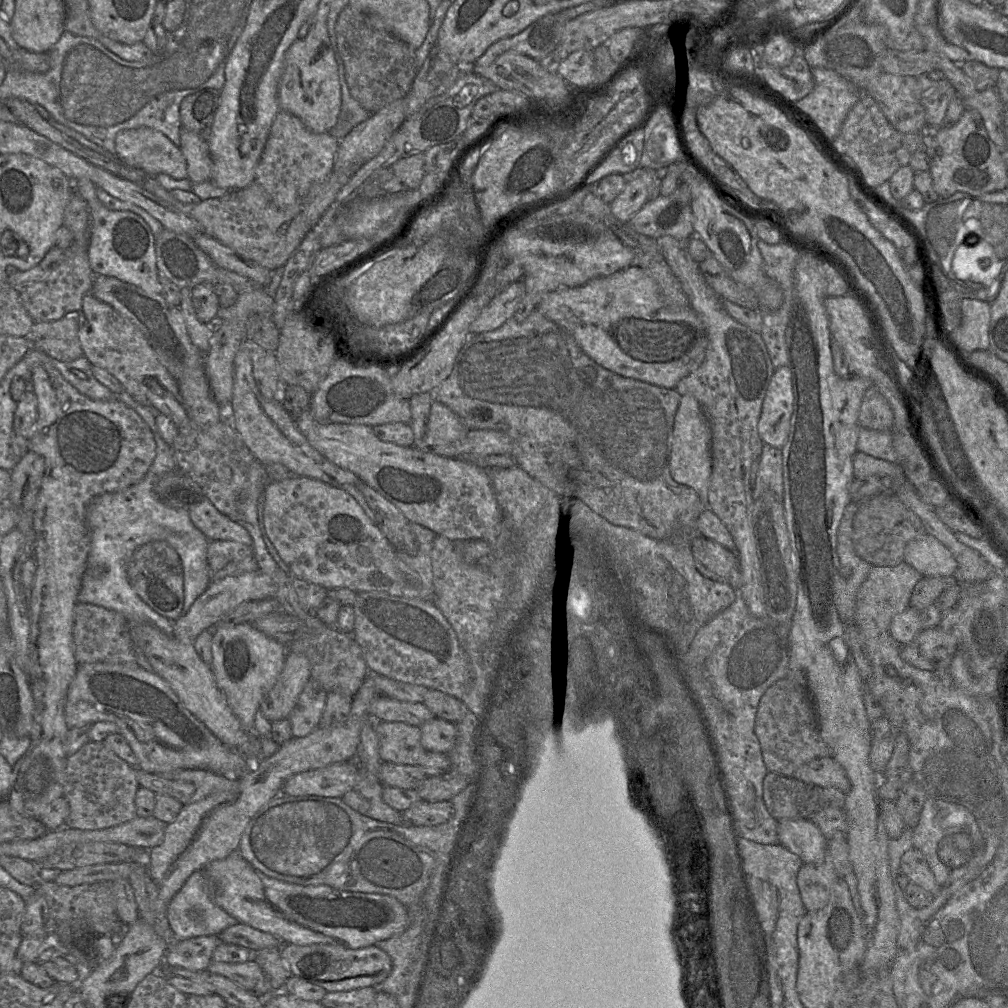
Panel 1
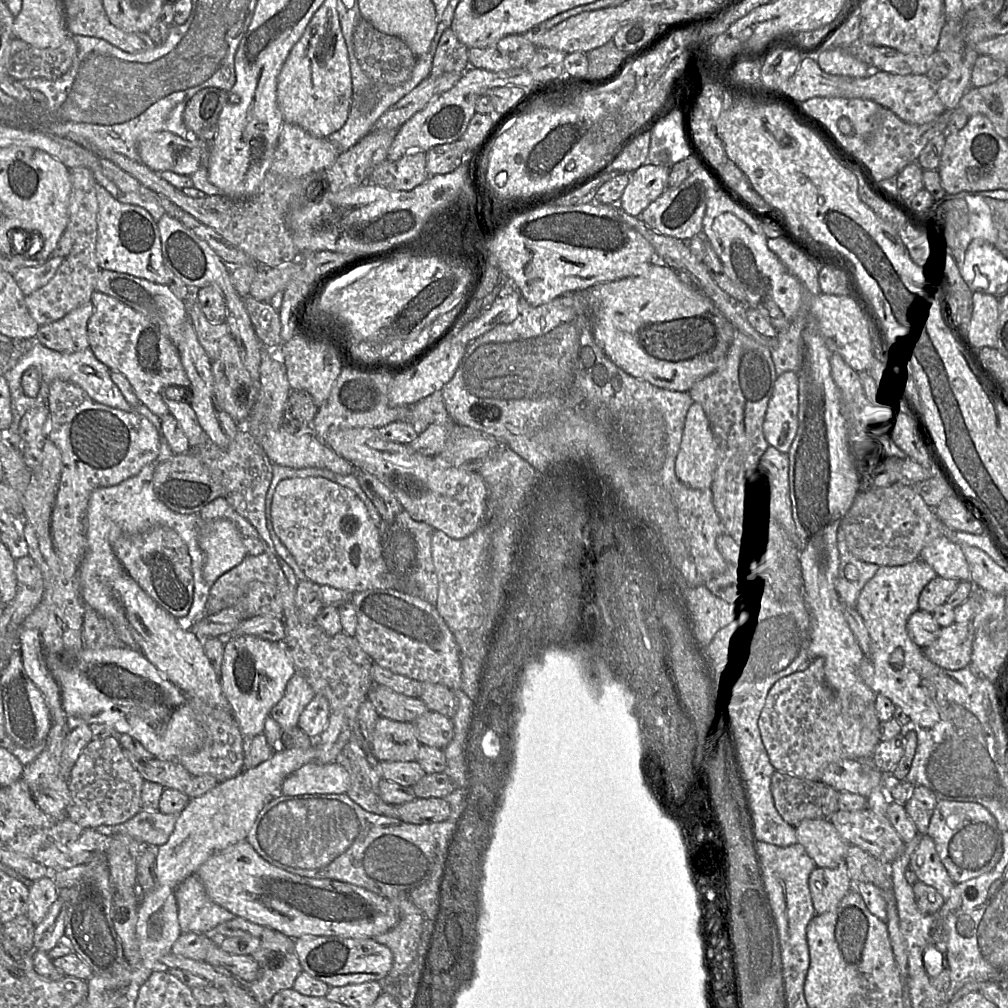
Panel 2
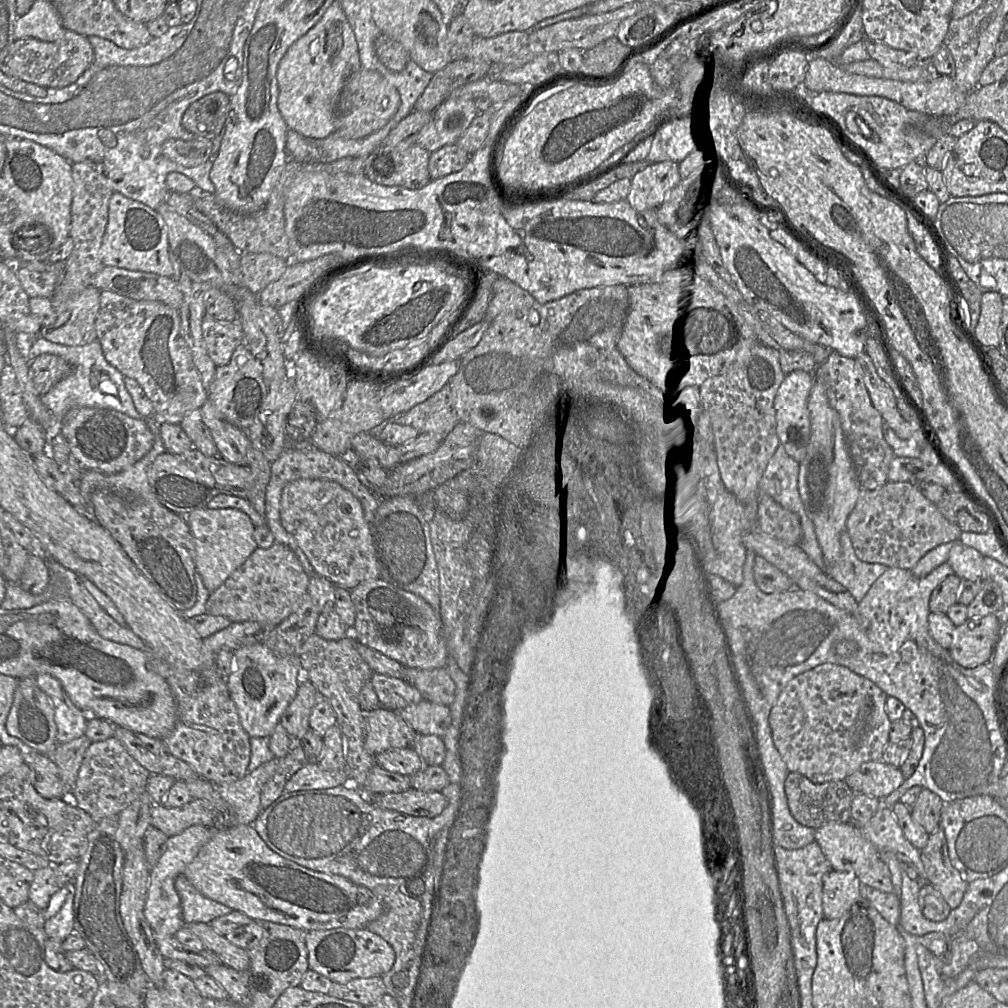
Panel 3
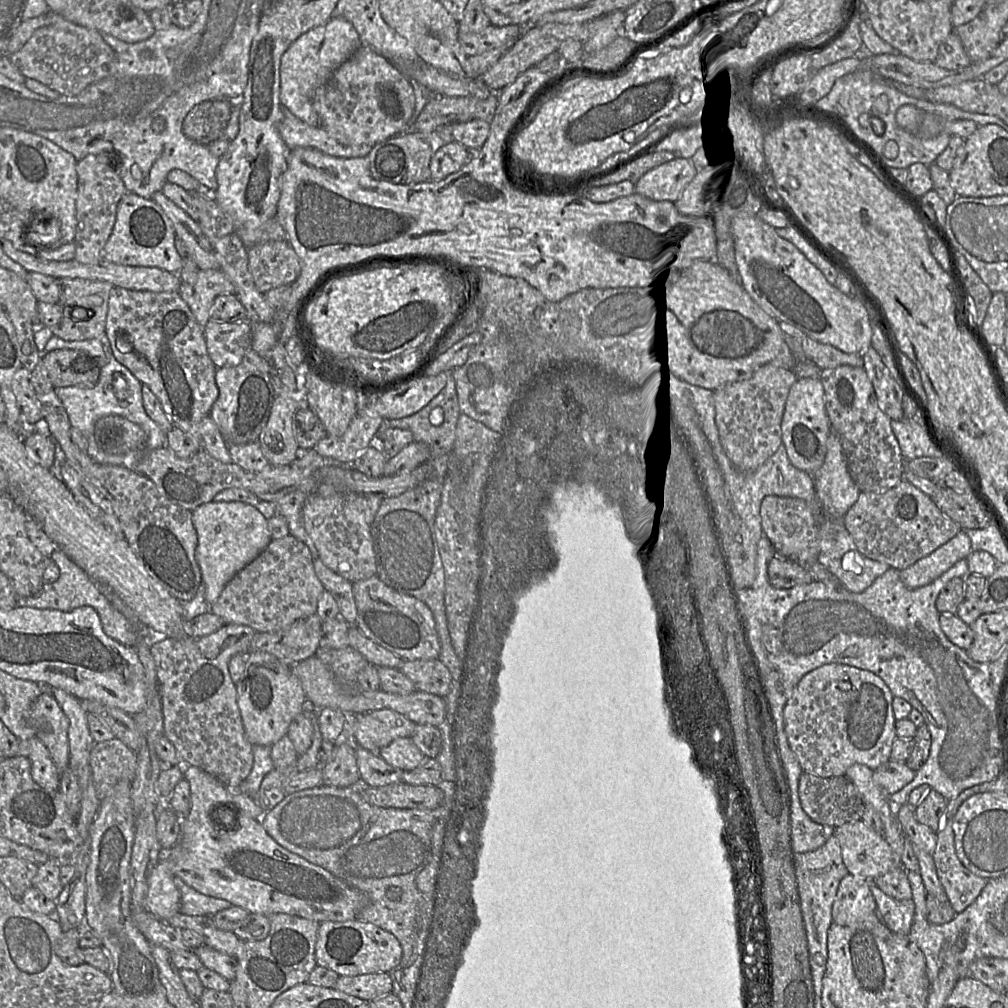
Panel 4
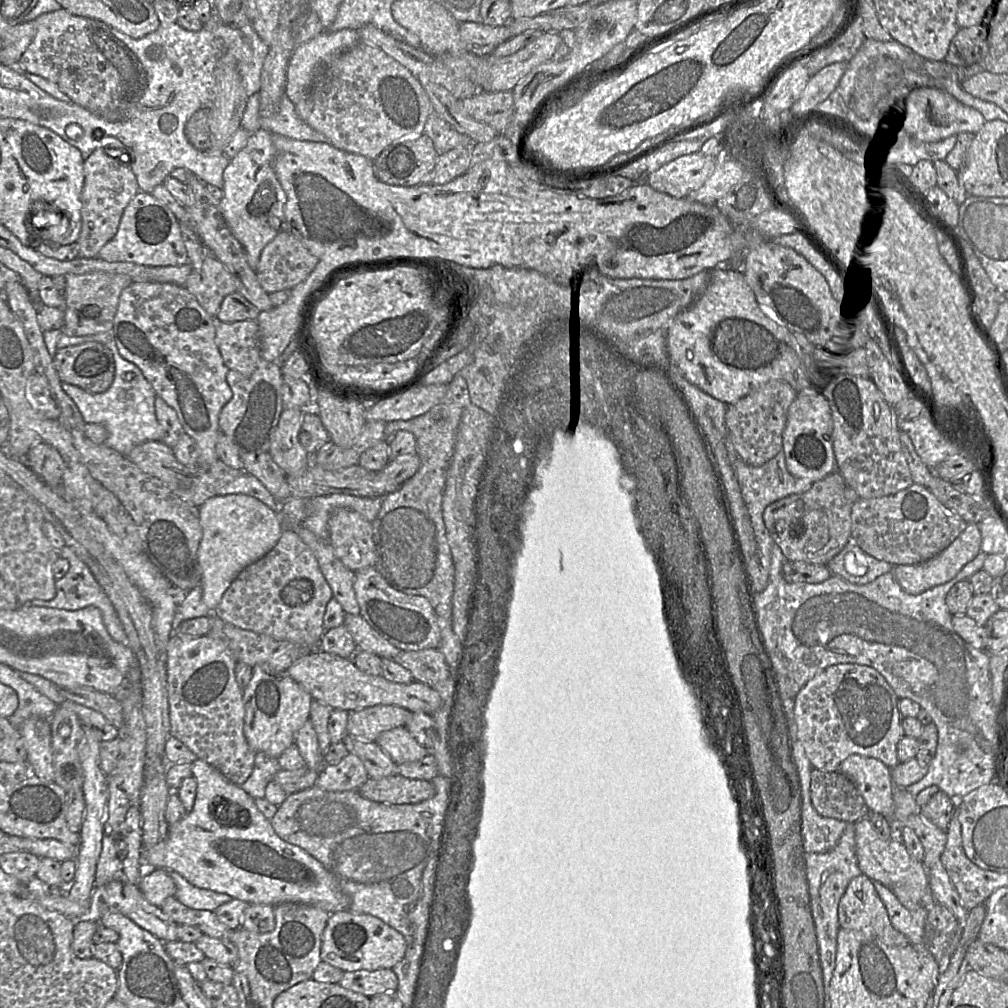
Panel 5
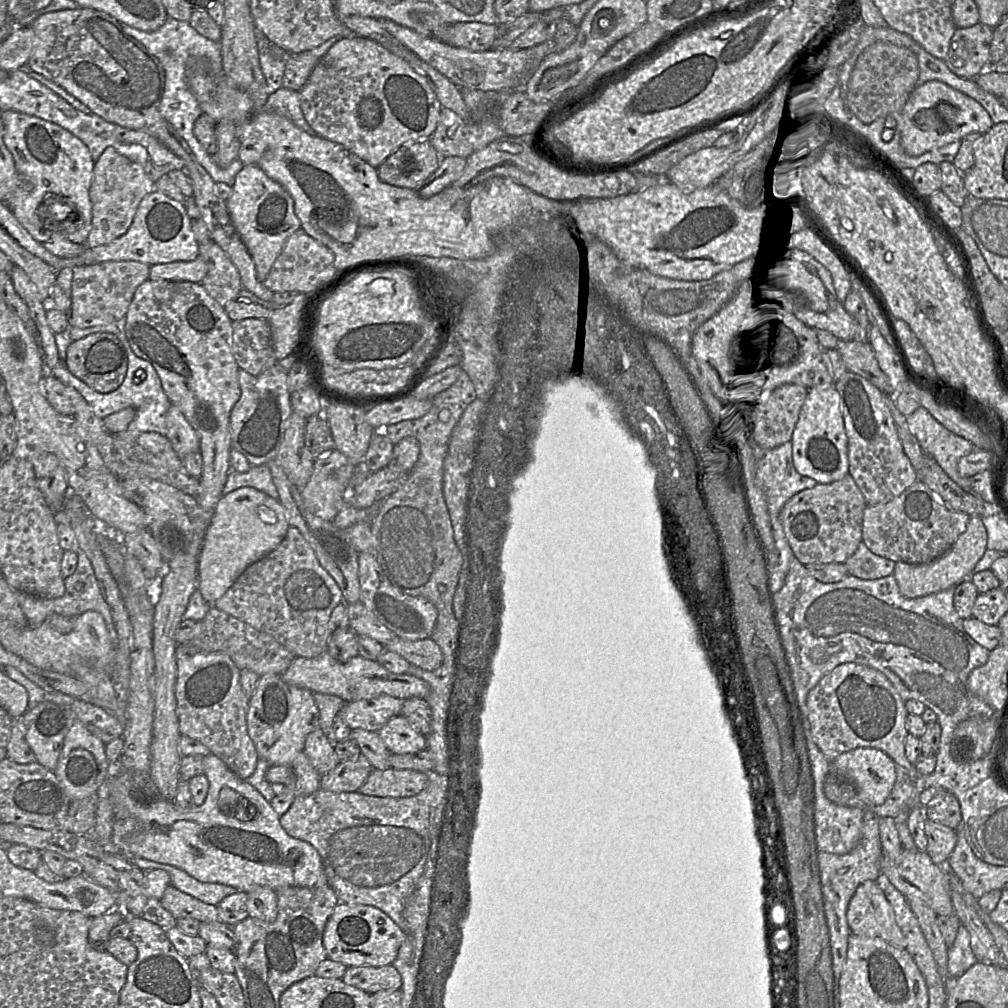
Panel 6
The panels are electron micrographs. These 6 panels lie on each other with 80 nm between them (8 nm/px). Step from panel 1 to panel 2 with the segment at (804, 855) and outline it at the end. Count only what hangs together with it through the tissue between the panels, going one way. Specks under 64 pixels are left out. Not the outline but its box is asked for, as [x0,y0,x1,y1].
[796,819,850,868]

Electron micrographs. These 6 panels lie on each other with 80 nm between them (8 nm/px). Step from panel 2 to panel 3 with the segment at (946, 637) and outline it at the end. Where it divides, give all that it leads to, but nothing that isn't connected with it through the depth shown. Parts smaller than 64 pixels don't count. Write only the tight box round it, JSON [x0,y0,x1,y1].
[948,614,1002,668]

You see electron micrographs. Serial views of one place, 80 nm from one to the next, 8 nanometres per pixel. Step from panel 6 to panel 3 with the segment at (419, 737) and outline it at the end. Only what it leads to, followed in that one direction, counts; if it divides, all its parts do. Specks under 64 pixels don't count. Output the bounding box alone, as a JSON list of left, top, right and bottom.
[375,748,425,777]

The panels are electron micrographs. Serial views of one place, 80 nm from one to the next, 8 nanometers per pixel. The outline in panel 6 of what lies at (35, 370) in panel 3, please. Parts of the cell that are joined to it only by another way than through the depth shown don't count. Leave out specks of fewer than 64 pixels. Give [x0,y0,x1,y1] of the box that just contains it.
[63,333,134,393]

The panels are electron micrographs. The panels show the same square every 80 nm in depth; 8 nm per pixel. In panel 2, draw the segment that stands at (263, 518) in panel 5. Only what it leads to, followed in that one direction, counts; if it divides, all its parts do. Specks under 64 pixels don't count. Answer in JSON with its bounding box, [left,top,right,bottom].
[199,519,248,586]

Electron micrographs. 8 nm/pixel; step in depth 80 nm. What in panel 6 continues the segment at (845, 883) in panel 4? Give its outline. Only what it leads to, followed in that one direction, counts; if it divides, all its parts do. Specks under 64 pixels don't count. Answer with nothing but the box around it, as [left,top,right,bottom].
[846,880,906,948]

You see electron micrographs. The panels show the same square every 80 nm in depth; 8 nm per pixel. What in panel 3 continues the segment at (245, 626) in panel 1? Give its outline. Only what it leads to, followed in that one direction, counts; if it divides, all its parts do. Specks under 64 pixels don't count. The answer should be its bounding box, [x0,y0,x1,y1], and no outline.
[225,643,301,738]

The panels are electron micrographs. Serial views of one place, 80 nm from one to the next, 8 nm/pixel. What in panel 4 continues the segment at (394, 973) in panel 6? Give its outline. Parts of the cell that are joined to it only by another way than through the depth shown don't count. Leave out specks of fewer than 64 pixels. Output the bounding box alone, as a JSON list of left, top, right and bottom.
[334,972,393,1002]

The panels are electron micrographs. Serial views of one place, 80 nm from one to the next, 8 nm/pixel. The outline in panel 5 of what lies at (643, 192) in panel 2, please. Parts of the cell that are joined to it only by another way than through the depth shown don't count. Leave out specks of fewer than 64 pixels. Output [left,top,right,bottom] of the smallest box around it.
[646,151,717,197]

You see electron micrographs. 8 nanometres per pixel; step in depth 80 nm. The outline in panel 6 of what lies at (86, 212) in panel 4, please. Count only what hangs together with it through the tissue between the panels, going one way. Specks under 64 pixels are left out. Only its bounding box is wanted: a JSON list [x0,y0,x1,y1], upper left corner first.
[85,147,155,247]

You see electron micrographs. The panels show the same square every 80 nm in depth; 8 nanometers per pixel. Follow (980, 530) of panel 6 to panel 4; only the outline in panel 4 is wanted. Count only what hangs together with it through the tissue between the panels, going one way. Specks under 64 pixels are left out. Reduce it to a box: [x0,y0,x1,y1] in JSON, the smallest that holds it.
[899,530,971,589]

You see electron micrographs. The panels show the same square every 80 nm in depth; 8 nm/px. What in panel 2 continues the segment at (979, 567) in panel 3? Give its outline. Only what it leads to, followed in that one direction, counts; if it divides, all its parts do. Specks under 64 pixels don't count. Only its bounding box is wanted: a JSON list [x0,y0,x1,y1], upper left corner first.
[919,536,970,581]

